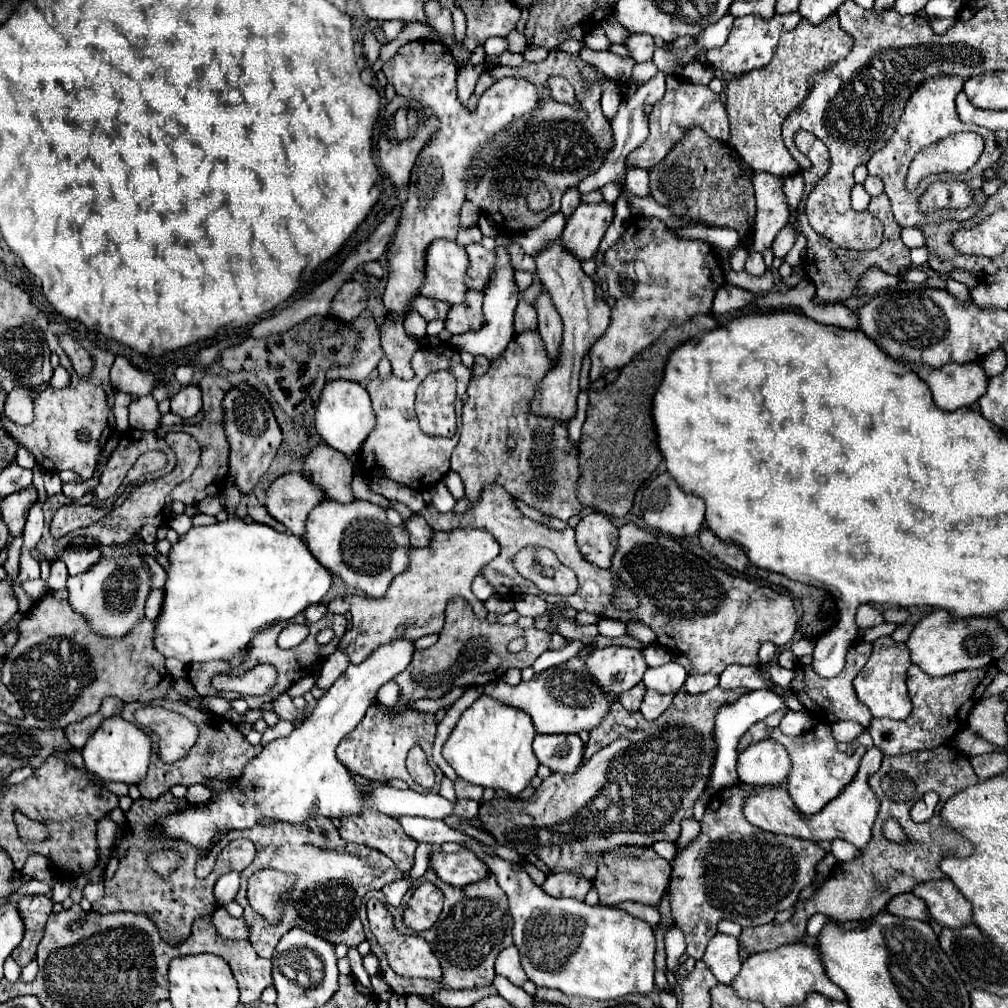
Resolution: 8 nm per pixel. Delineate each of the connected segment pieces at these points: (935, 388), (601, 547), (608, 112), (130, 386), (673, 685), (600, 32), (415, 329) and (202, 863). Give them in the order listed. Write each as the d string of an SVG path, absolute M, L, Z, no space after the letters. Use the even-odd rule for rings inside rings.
M979 362L969 364L945 364L943 368L931 368L923 364L905 364L909 370L917 372L931 388L933 400L941 410L957 410L963 406L971 406L977 398L983 396L989 384L989 376L985 374Z
M591 512L583 516L581 522L575 526L575 538L579 552L587 562L599 568L607 568L611 564L611 556L617 550L619 530L607 516Z
M605 80L603 82L603 98L601 98L601 106L603 106L603 114L605 118L611 122L617 114L617 108L619 108L619 102L621 102L621 94L619 94L619 86L613 84L611 80Z
M115 358L115 364L111 368L111 382L119 392L135 394L135 396L145 396L151 394L153 386L157 384L155 376L145 374L129 364L127 358Z
M669 662L657 668L649 668L643 676L643 682L647 688L657 690L659 694L671 694L685 684L685 678L687 678L685 668L677 662Z
M595 26L595 28L591 28L591 32L587 32L587 46L593 50L609 50L611 48L611 42L601 26Z
M411 310L411 312L407 314L403 326L405 326L405 332L407 332L409 336L413 336L413 338L417 338L417 340L425 338L425 326L427 326L427 322L425 322L415 310Z
M215 847L213 852L211 852L209 856L205 856L205 858L201 858L201 860L198 860L195 870L196 876L198 878L205 878L211 873L216 861L215 853L218 853L218 850L218 847Z

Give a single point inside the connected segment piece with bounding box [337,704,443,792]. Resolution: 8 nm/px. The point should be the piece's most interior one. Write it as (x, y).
(377, 748)

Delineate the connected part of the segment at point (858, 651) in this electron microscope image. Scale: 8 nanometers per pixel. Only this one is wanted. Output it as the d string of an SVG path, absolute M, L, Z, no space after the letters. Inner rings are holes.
M857 640L849 652L847 652L847 662L845 662L845 668L839 676L831 678L831 680L823 680L821 676L815 676L815 672L811 672L809 666L799 666L795 668L795 678L791 682L791 690L797 694L797 698L801 700L801 704L819 720L819 722L825 722L825 724L835 724L837 720L855 720L859 722L865 730L869 728L871 724L871 712L867 706L863 706L857 696L855 696L855 690L853 690L853 678L859 674L859 670L863 668L863 664L867 662L871 654L871 644L863 642L863 640Z

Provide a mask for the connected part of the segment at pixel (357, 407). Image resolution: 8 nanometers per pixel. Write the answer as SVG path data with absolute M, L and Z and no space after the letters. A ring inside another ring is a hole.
M347 380L327 382L321 392L319 404L317 404L315 424L317 424L319 436L325 440L325 444L343 452L355 464L355 472L359 474L357 462L361 456L361 446L363 446L365 438L369 436L371 428L375 428L375 414L373 414L367 390L357 382L347 382Z

